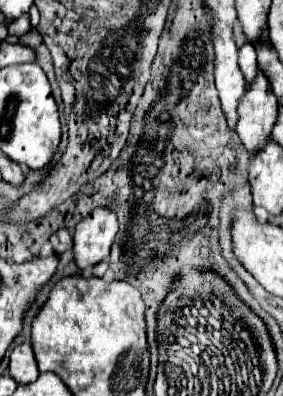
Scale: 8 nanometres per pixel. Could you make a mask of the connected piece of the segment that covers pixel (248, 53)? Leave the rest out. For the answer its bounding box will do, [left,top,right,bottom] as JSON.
[239,42,257,84]

